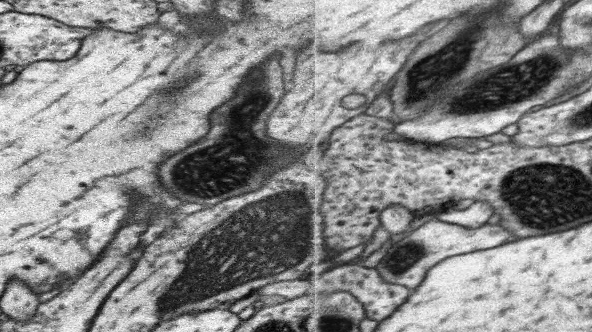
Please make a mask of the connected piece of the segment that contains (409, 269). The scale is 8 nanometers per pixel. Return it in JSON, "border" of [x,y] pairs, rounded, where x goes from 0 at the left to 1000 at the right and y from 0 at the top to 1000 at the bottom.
{"border":[[[735,660],[716,672],[657,747],[635,807],[640,810],[652,846],[676,852],[676,858],[686,858],[693,870],[703,870],[716,846],[720,822],[736,792],[743,792],[757,774],[767,774],[767,768],[784,768],[784,762],[797,762],[797,756],[807,756],[807,750],[814,756],[814,750],[831,750],[831,744],[853,738],[865,711],[865,702],[858,699],[858,690],[851,690],[845,672],[840,678],[824,672],[811,690],[791,690],[791,684],[780,684],[780,678],[758,675]]]}

